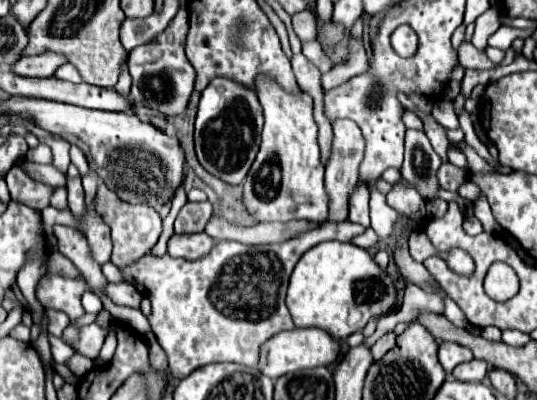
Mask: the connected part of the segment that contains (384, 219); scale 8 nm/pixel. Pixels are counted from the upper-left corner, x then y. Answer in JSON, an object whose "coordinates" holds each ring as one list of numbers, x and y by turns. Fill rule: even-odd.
{"coordinates":[[376,179,368,183,370,183,370,221,378,237,385,240,392,235,399,213,386,205,386,197,374,187]]}

